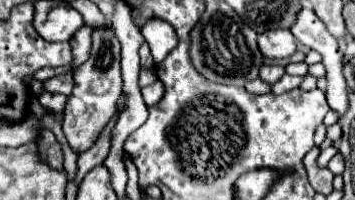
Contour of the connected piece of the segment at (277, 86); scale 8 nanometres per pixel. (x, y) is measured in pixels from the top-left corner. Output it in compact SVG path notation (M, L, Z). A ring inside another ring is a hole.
M285 74L278 82L272 85L271 92L274 95L283 94L291 89L299 87L301 81L303 81L303 76L290 76Z

